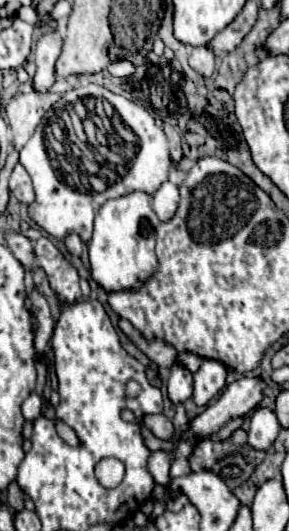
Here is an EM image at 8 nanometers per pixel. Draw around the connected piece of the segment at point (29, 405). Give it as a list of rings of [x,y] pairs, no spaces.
[[[33,392],[25,402],[23,402],[23,416],[27,420],[37,420],[41,416],[41,398],[37,392]]]

